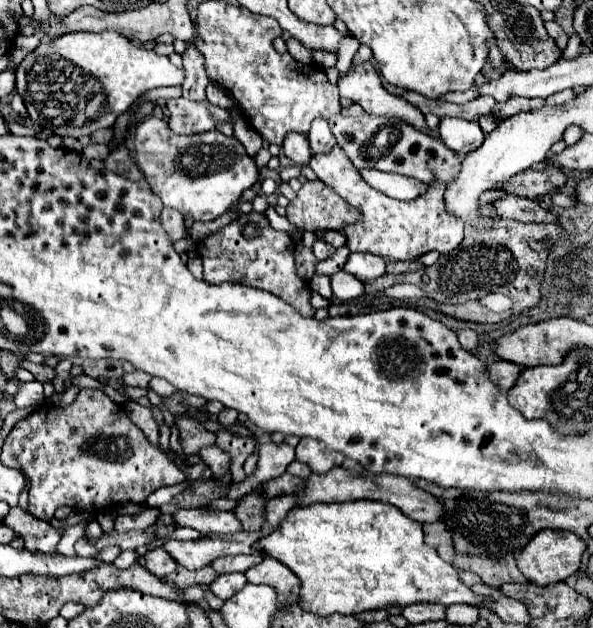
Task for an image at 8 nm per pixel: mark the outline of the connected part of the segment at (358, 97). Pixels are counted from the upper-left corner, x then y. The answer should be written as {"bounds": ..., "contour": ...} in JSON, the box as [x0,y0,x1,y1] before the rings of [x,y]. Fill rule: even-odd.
{"bounds":[337,63,439,139],"contour":[[[371,63],[351,65],[349,71],[339,77],[337,85],[339,85],[341,97],[351,99],[353,103],[361,105],[366,113],[399,117],[405,123],[413,125],[415,129],[419,129],[427,135],[433,135],[433,139],[439,139],[439,133],[429,131],[429,127],[425,125],[423,113],[415,111],[415,107],[411,107],[411,103],[403,103],[403,99],[393,97],[383,89],[381,79]]]}

